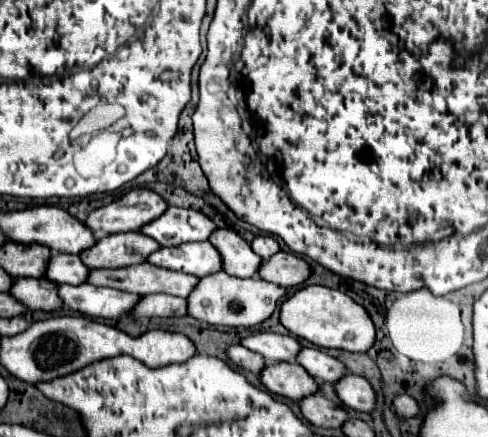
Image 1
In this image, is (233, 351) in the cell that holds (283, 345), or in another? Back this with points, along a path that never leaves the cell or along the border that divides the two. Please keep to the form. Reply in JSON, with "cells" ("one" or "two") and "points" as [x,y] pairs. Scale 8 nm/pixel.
{"cells":"two","points":[[240,343],[242,346],[245,346],[246,348],[253,350],[254,352],[260,353],[264,357],[264,360],[266,361],[267,365]]}

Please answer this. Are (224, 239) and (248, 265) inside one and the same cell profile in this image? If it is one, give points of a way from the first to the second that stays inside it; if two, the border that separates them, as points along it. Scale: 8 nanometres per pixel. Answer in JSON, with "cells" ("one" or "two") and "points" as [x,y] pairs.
{"cells":"one","points":[[233,258]]}

